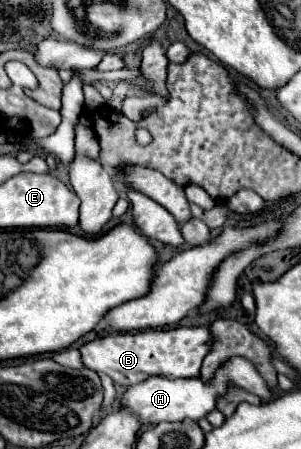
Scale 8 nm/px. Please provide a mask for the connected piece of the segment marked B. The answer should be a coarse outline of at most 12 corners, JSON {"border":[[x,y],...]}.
{"border":[[210,327],[144,329],[80,347],[116,385],[200,377]]}

